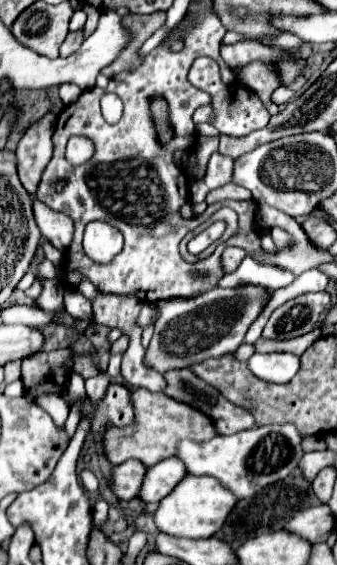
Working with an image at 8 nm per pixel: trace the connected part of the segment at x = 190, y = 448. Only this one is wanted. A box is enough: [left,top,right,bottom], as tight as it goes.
[176,424,302,498]

